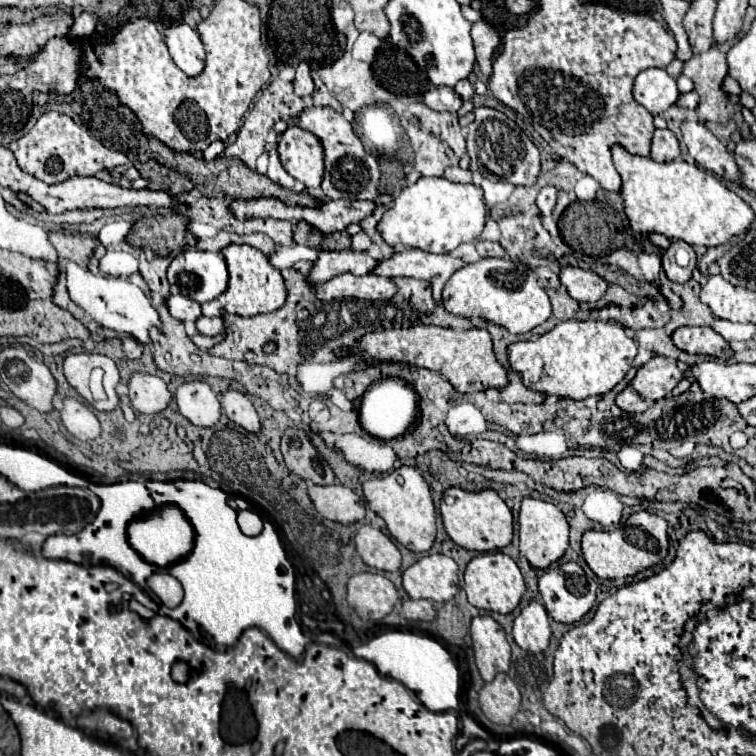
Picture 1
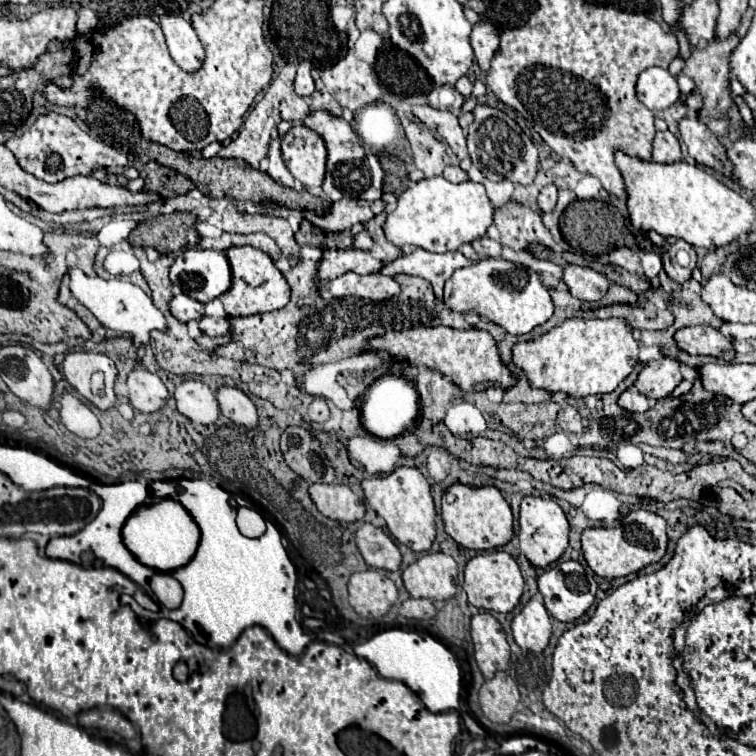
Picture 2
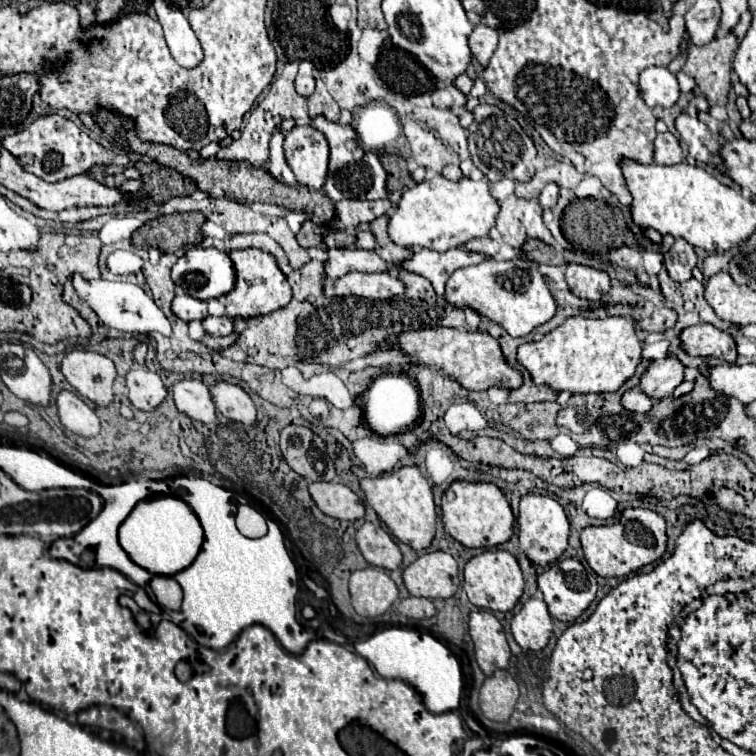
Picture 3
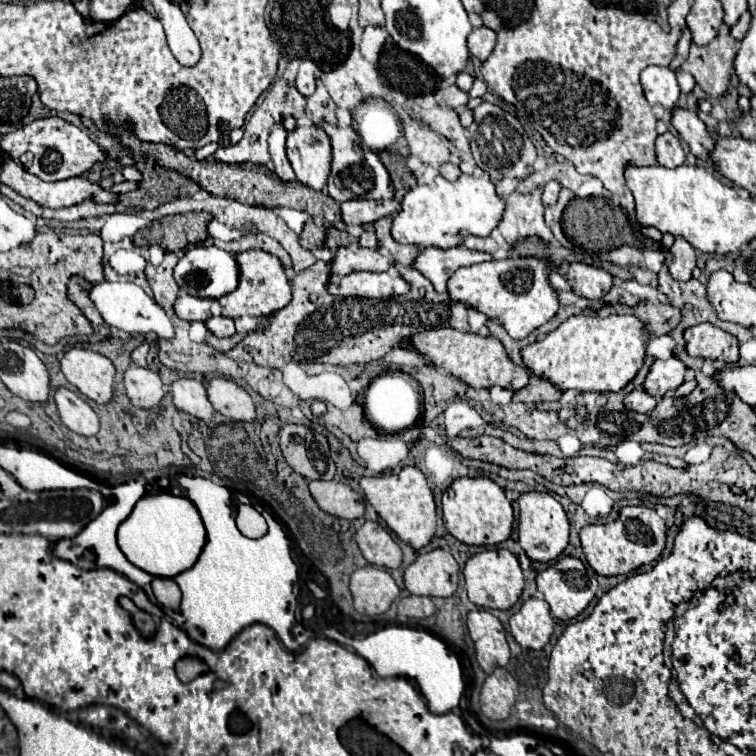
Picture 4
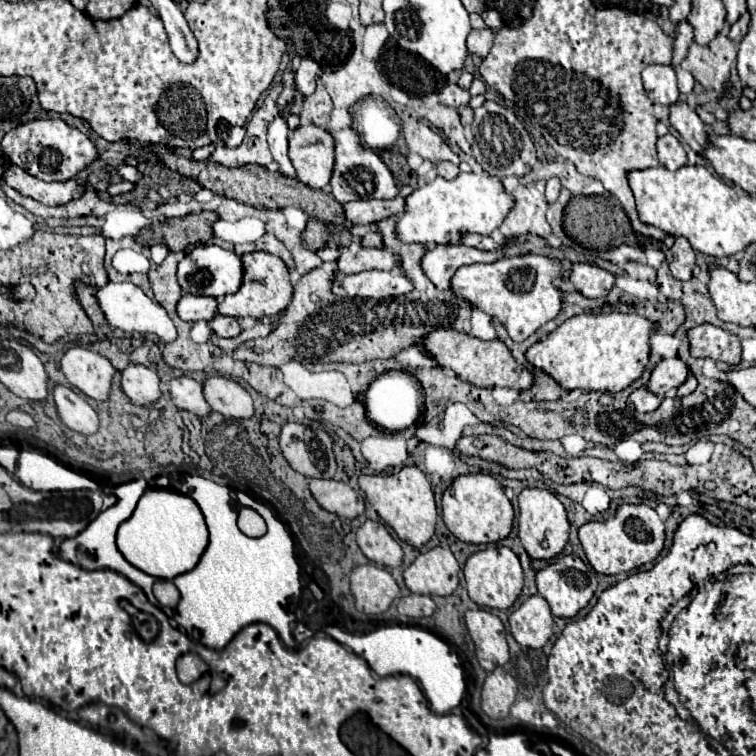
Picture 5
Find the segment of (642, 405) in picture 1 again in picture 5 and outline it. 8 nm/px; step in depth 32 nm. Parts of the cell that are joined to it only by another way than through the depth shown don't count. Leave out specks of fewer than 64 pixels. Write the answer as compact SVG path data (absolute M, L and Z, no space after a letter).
M646 386L634 390L630 396L628 396L628 406L636 408L638 412L654 412L658 406L662 404L662 398L648 392Z

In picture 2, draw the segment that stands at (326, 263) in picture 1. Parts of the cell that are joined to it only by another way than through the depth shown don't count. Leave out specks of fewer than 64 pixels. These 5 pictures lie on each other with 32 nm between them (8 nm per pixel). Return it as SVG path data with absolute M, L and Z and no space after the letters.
M346 248L346 250L324 250L324 258L320 262L320 280L334 280L336 276L342 276L346 272L356 272L356 274L370 274L378 272L384 268L384 262L374 258L368 250L356 250L356 248Z

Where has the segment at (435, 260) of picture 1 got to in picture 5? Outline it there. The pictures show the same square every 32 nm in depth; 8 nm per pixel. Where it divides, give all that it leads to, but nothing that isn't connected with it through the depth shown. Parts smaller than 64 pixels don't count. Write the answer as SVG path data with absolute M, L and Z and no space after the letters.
M450 244L450 246L428 246L426 256L422 258L424 274L434 282L438 290L450 288L450 280L454 272L464 264L492 264L500 260L498 252L484 252L478 248L468 248L464 244Z

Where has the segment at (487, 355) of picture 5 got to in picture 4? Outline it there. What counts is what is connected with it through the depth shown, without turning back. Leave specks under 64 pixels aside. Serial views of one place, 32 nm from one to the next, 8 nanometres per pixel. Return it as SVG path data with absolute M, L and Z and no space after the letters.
M434 328L426 330L418 336L412 338L412 348L416 348L426 360L430 360L436 368L444 366L450 374L460 378L472 388L492 388L492 386L502 386L502 388L512 388L520 390L528 384L528 372L524 366L516 366L506 348L498 338L482 338L476 334L460 332L454 328Z

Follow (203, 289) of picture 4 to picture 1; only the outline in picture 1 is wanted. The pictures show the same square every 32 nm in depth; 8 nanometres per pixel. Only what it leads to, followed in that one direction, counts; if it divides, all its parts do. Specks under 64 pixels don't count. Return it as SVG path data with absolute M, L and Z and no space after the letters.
M186 250L172 260L168 268L168 282L172 288L176 286L180 294L196 300L198 304L204 304L218 298L224 292L224 288L228 288L228 266L224 264L224 256L220 252Z

